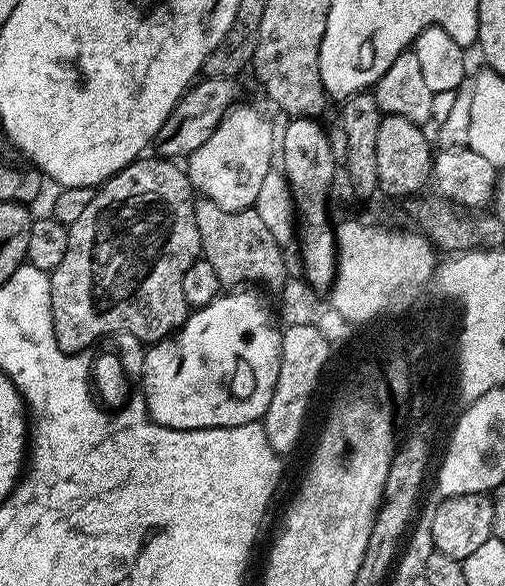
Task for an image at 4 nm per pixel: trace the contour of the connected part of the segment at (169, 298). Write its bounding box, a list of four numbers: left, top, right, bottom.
[49,158,201,354]

